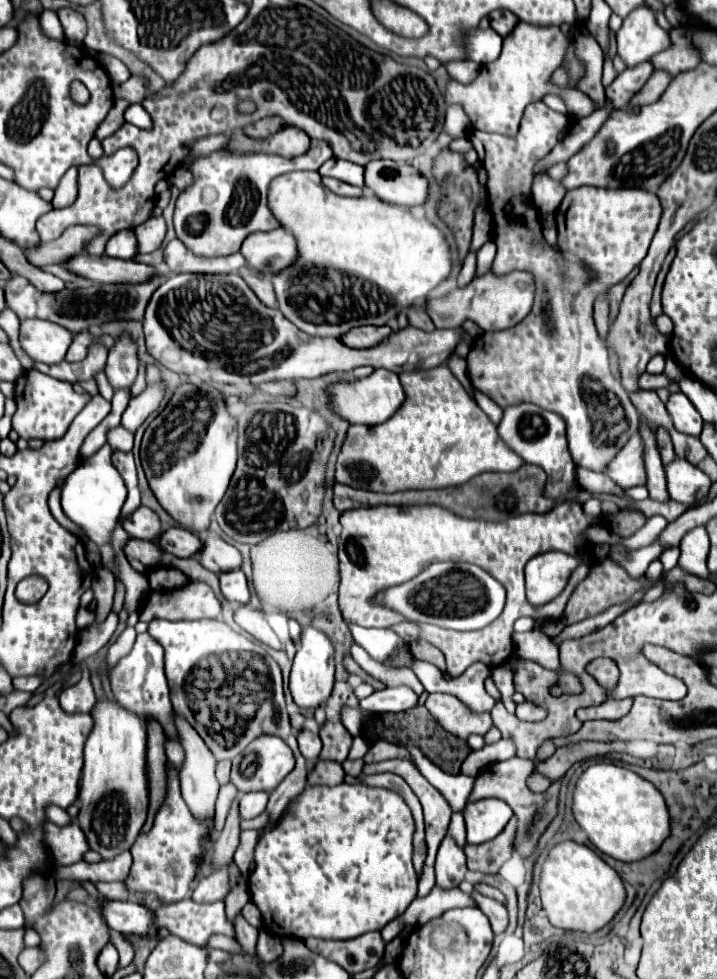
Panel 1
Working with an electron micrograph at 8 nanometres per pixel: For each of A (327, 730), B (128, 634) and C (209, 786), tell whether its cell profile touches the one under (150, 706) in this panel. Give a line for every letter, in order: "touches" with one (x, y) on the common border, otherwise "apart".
A: apart
B: touches (126, 654)
C: touches (174, 725)

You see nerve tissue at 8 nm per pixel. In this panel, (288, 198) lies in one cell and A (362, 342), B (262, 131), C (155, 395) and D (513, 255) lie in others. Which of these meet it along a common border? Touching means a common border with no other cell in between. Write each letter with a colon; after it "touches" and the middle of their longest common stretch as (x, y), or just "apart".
A: touches (364, 325)
B: apart
C: apart
D: apart

